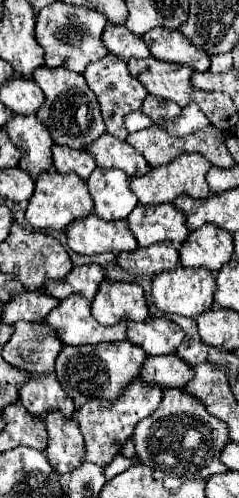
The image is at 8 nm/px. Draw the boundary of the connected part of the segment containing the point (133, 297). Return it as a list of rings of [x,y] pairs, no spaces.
[[[107,277],[99,285],[91,311],[103,325],[115,325],[123,317],[133,321],[145,321],[149,317],[145,293],[139,283],[109,281]]]

